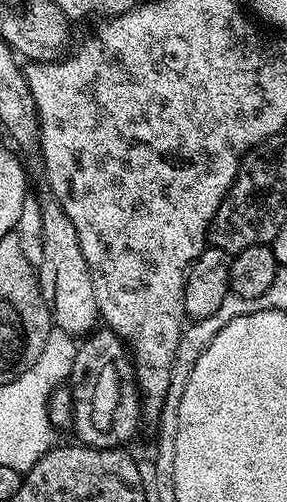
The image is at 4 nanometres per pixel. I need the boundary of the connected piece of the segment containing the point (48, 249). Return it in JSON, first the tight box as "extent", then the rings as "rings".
{"extent":[37,195,100,335],"rings":[[[50,195],[42,198],[41,223],[43,246],[37,272],[39,286],[43,289],[43,297],[47,301],[47,308],[51,311],[54,328],[72,335],[90,334],[96,328],[100,315],[89,263],[85,263],[85,255],[77,239],[77,227],[73,227],[73,222],[69,220],[69,215],[65,215],[57,198]]]}

